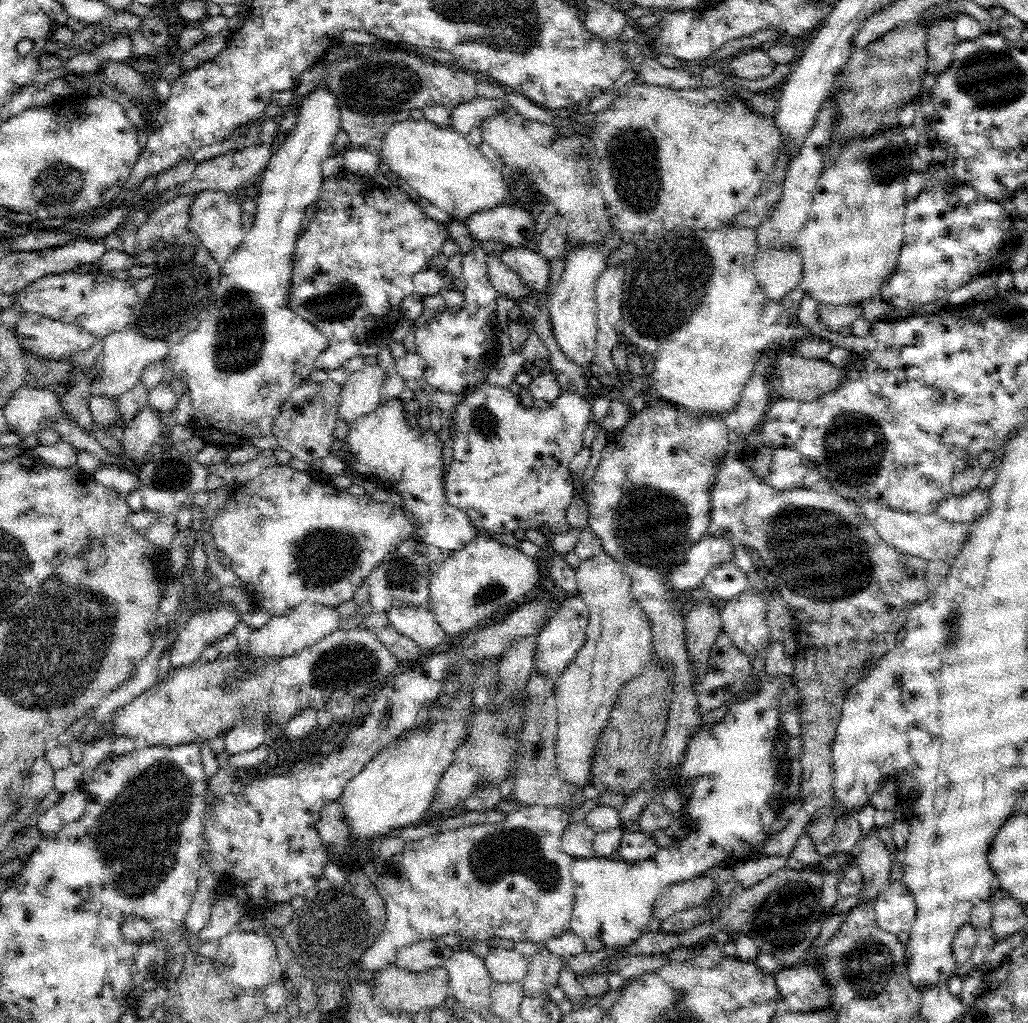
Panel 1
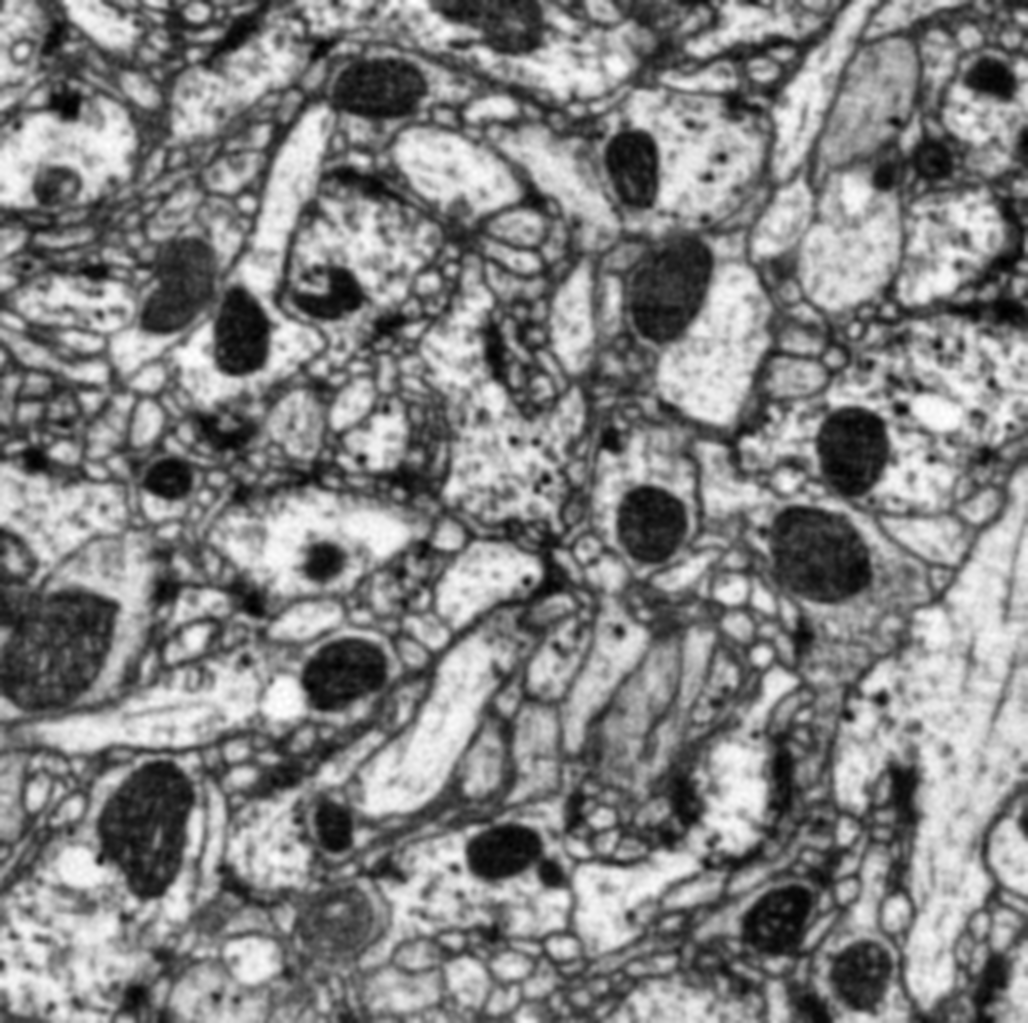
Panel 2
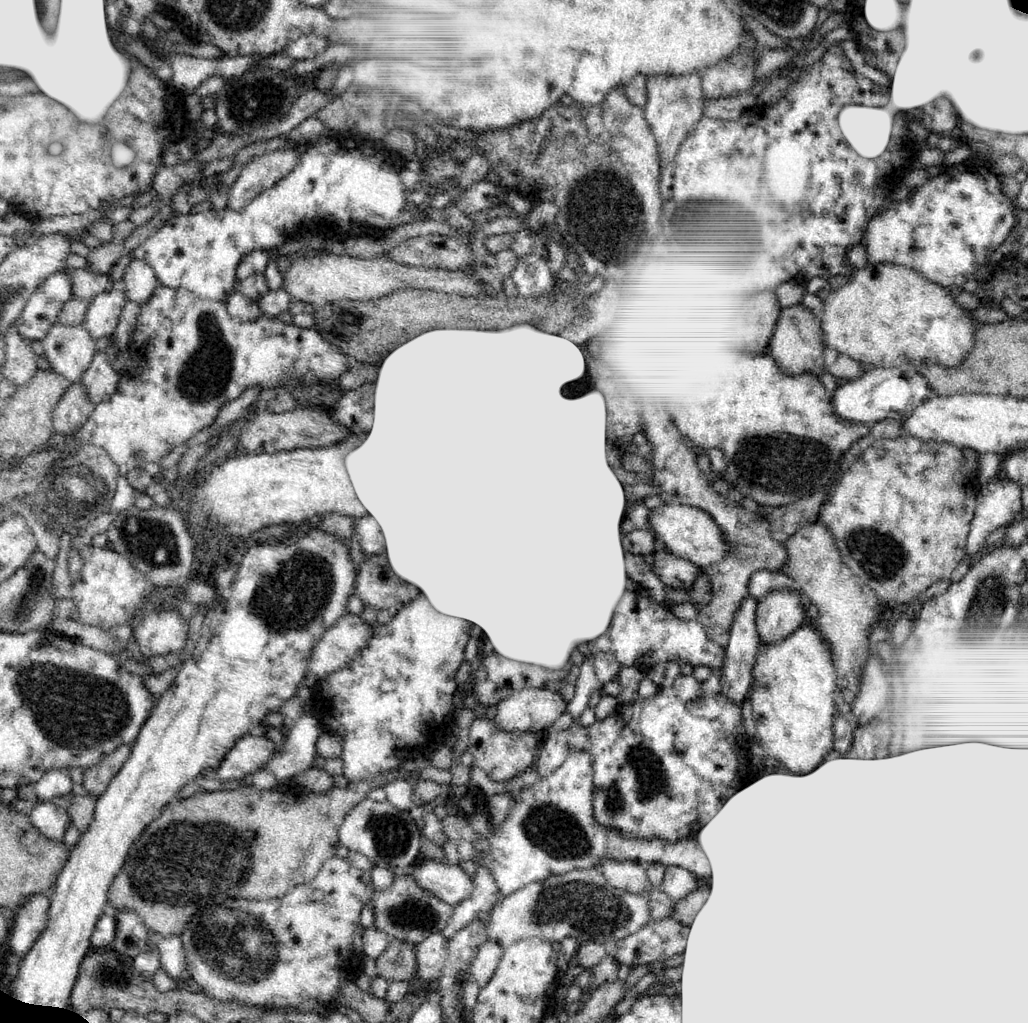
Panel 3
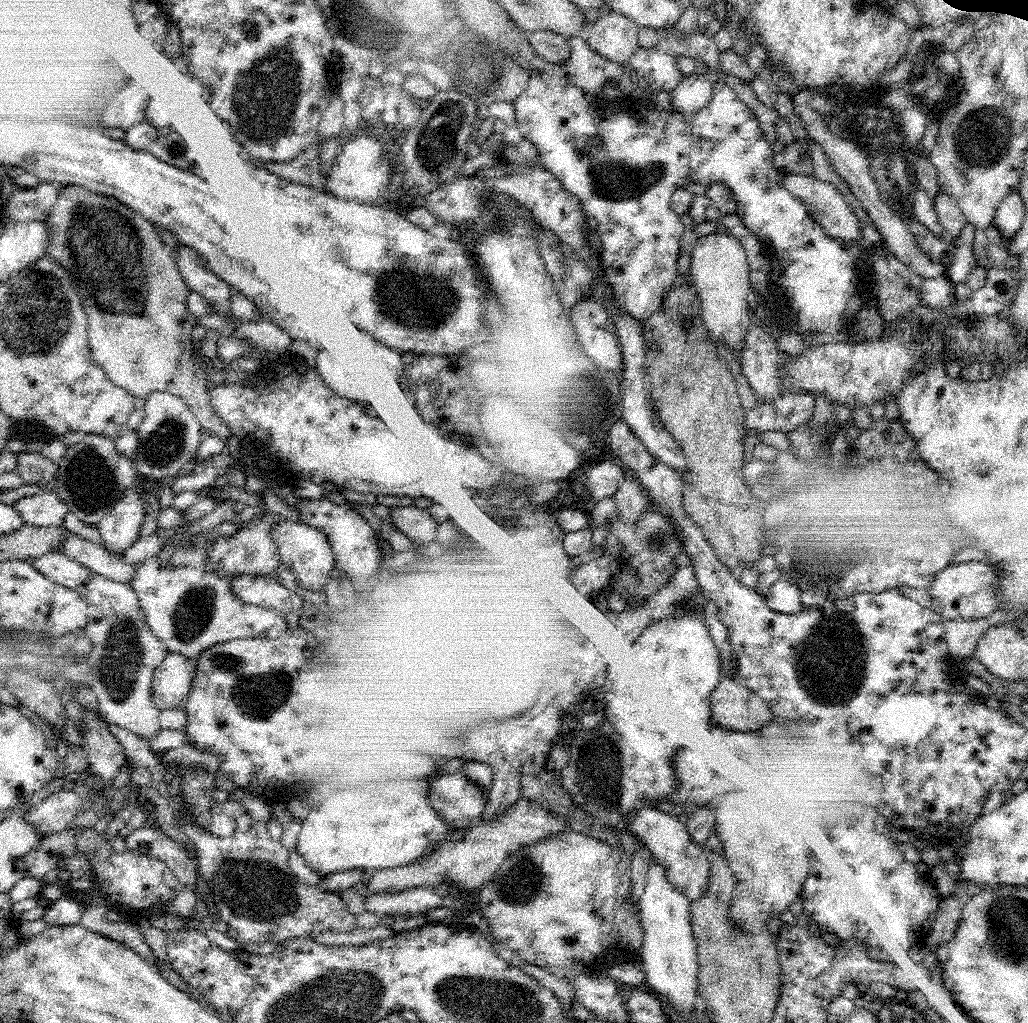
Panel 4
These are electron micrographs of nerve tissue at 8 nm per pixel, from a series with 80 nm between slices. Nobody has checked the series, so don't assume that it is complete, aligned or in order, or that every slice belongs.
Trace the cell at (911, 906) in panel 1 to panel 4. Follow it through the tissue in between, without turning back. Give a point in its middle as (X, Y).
(1008, 216)

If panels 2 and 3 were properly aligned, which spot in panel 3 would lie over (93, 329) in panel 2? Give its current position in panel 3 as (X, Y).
(498, 969)

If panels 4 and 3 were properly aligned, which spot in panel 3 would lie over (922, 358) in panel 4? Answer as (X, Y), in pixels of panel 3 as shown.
(434, 95)

